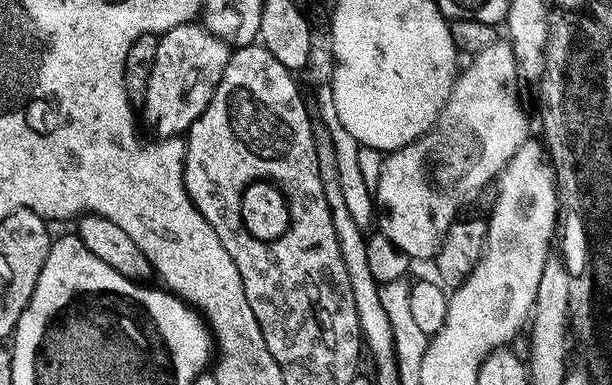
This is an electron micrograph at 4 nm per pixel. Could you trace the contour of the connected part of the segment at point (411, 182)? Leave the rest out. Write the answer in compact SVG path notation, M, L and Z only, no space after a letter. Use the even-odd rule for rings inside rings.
M498 42L490 50L471 57L468 69L456 77L456 85L450 94L450 102L442 110L440 121L421 140L391 153L380 172L380 181L374 184L375 211L378 213L379 231L404 253L409 261L435 261L440 245L457 223L460 211L471 202L488 183L495 181L506 166L529 143L528 112L520 97L519 62L508 42Z

